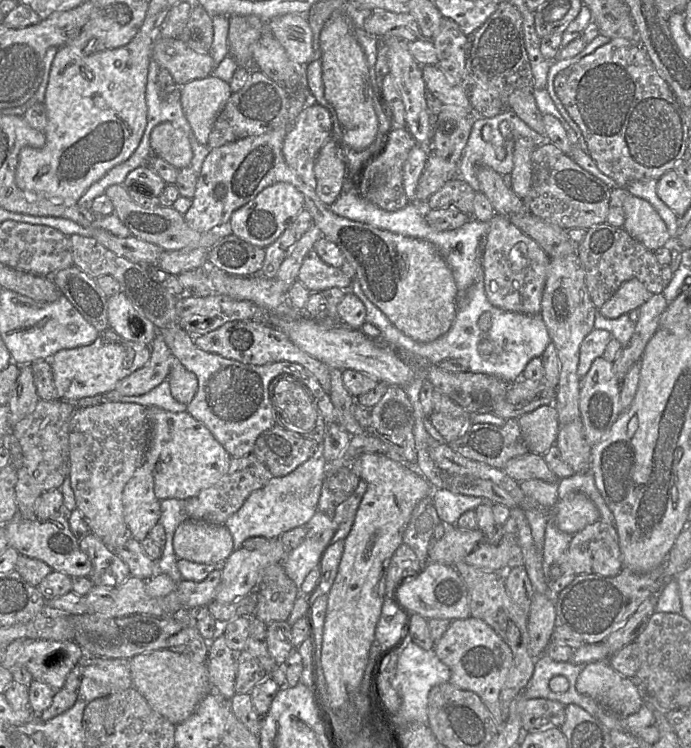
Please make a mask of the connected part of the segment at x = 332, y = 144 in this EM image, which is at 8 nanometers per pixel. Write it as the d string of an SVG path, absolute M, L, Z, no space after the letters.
M330 137L320 149L314 164L316 193L326 205L333 204L342 192L345 167L337 153L337 142Z

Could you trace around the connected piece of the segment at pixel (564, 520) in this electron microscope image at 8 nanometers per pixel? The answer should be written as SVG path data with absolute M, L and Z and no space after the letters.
M570 492L558 500L550 516L561 531L573 535L598 521L600 514L596 505L585 494Z

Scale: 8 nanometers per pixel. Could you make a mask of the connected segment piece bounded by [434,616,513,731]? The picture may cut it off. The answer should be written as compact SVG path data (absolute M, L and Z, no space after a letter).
M469 616L452 620L446 632L434 643L438 658L449 667L453 685L477 694L491 713L498 731L505 721L501 717L500 692L513 662L511 648L484 620Z

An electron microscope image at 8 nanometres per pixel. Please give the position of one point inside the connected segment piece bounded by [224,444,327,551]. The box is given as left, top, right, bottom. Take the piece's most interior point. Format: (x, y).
(284, 503)

